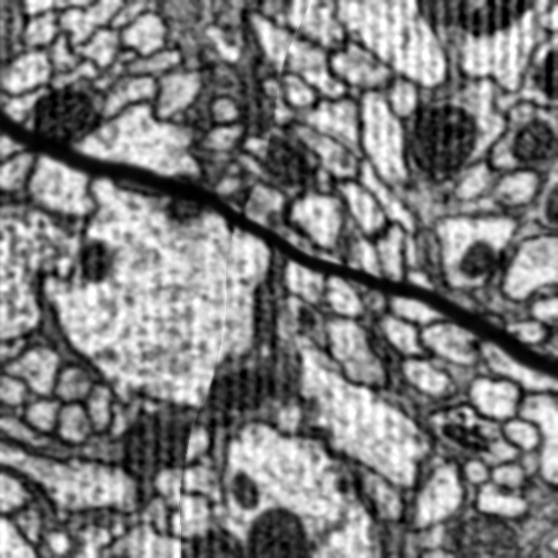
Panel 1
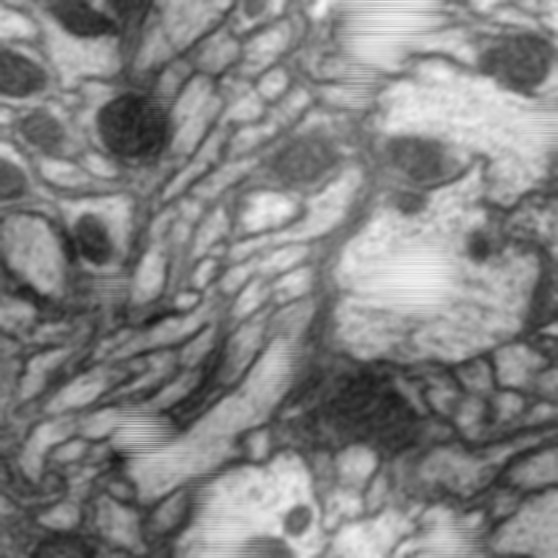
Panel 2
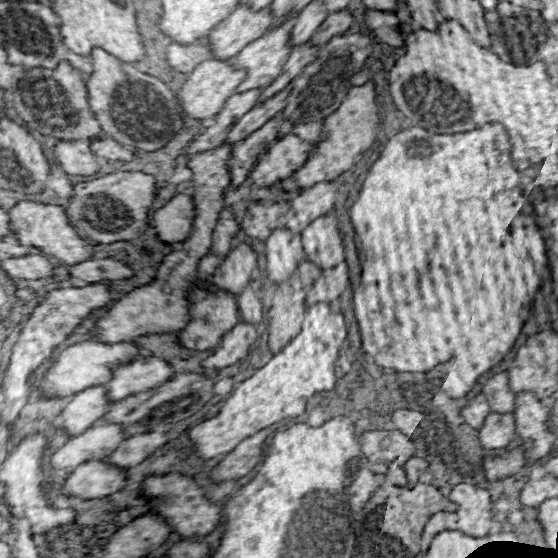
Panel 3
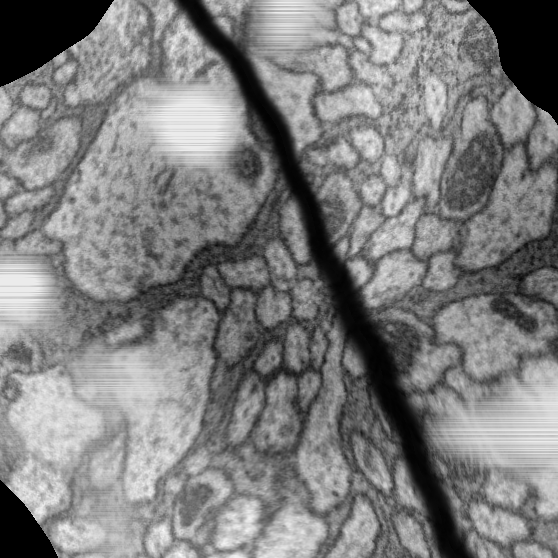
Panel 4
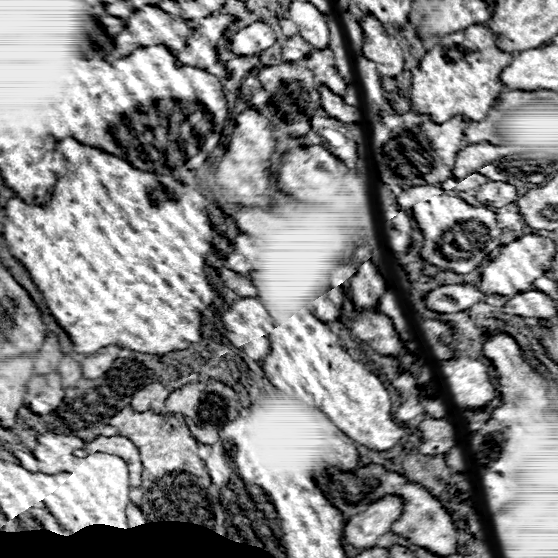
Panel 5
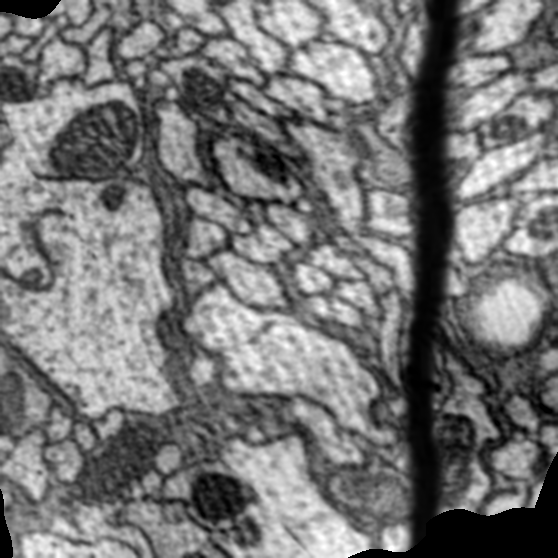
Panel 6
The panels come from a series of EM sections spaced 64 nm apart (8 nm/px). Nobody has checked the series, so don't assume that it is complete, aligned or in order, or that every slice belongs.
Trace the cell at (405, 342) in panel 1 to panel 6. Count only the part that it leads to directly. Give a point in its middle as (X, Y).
(311, 280)

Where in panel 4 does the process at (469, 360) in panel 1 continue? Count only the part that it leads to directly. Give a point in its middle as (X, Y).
(278, 425)

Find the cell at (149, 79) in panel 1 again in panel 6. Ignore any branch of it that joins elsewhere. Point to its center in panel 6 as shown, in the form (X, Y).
(59, 61)

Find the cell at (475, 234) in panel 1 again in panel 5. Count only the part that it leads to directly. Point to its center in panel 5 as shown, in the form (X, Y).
(461, 234)

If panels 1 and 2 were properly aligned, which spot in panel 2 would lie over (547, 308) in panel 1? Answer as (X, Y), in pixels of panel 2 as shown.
(16, 306)

